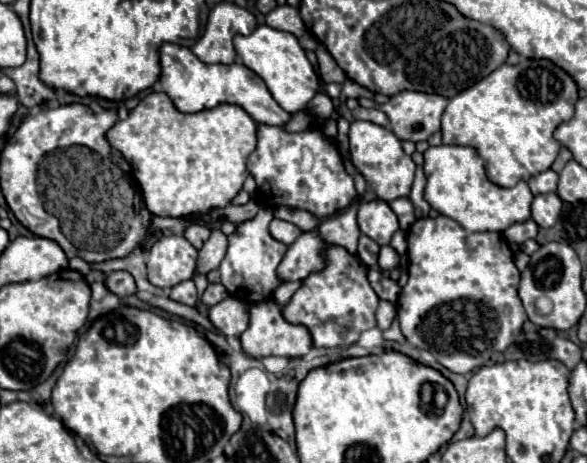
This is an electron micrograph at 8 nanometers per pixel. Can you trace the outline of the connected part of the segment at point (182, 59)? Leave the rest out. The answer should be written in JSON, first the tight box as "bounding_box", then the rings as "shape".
{"bounding_box":[159,43,291,127],"shape":[[[163,43],[159,53],[161,53],[159,87],[173,99],[179,111],[197,113],[197,111],[213,109],[219,103],[235,103],[243,107],[257,123],[263,123],[263,125],[283,127],[285,123],[291,121],[291,115],[275,103],[263,79],[259,79],[259,75],[255,75],[245,65],[241,63],[207,65],[207,63],[201,63],[187,47],[179,47],[173,43]]]}

